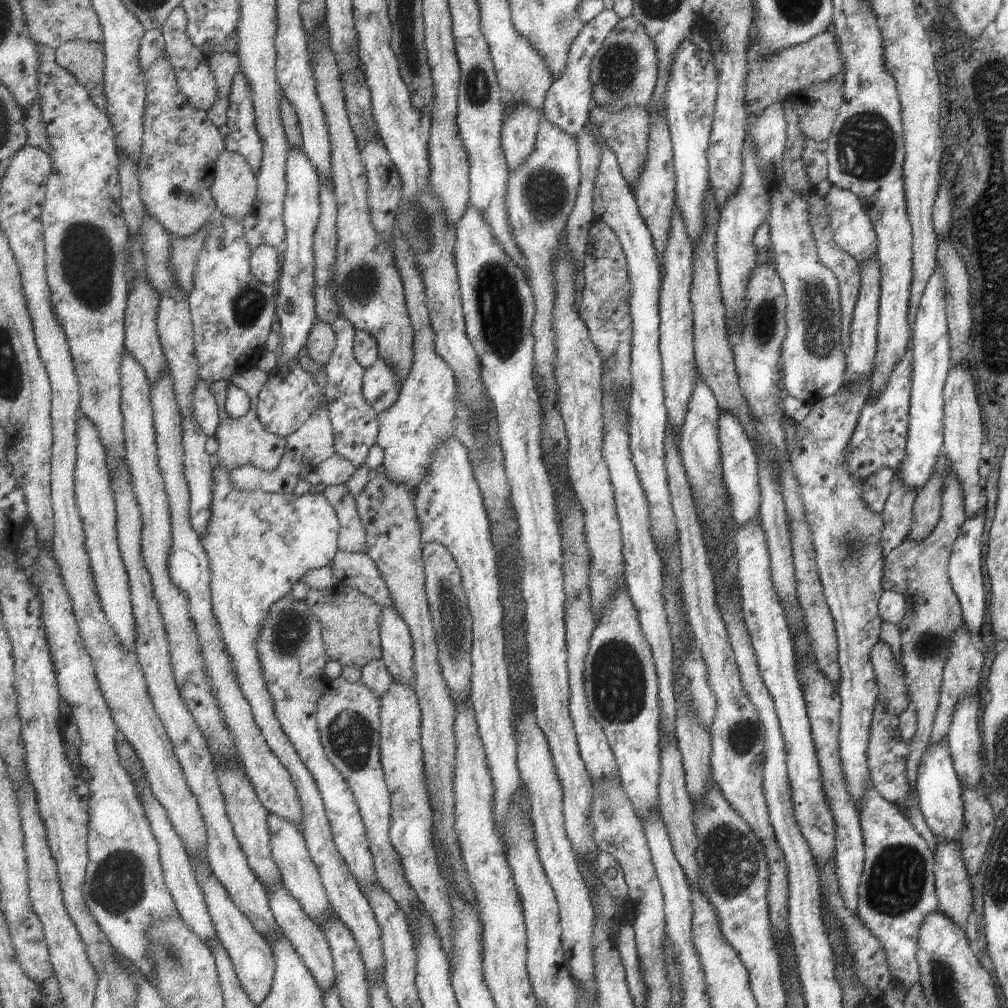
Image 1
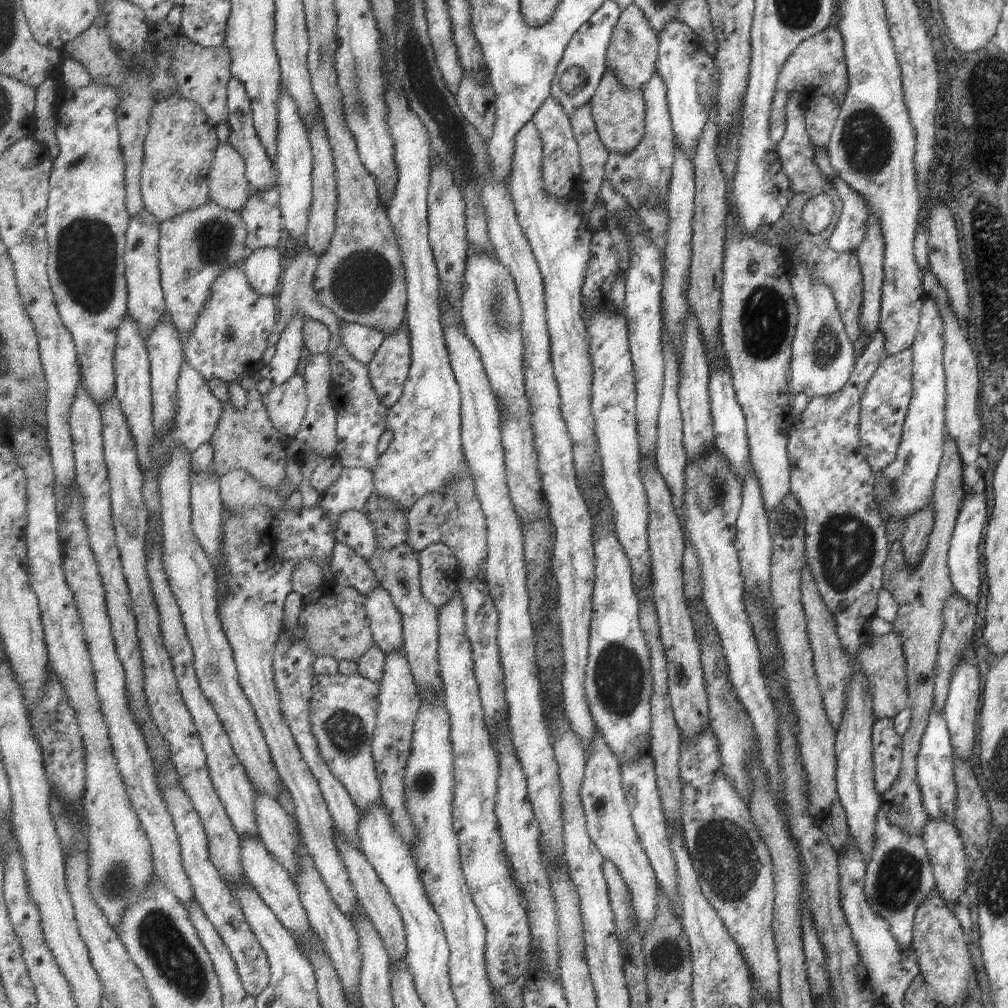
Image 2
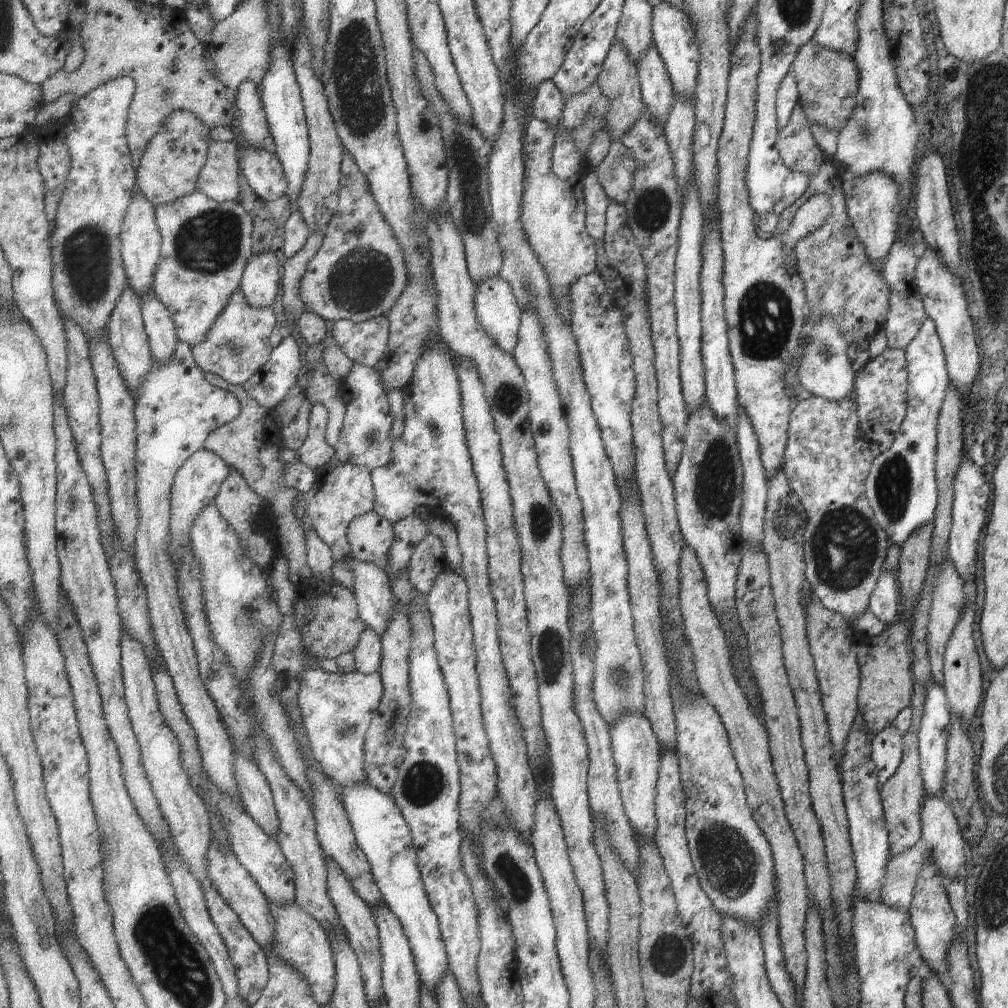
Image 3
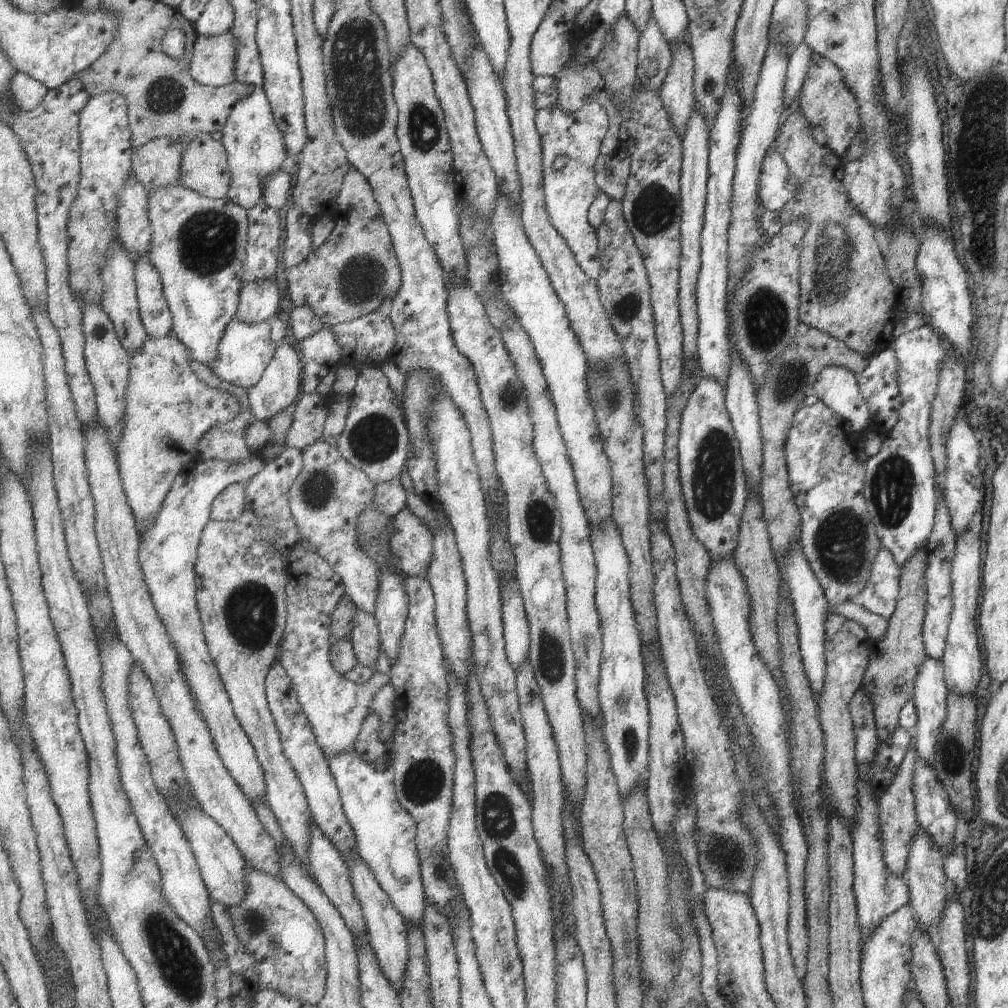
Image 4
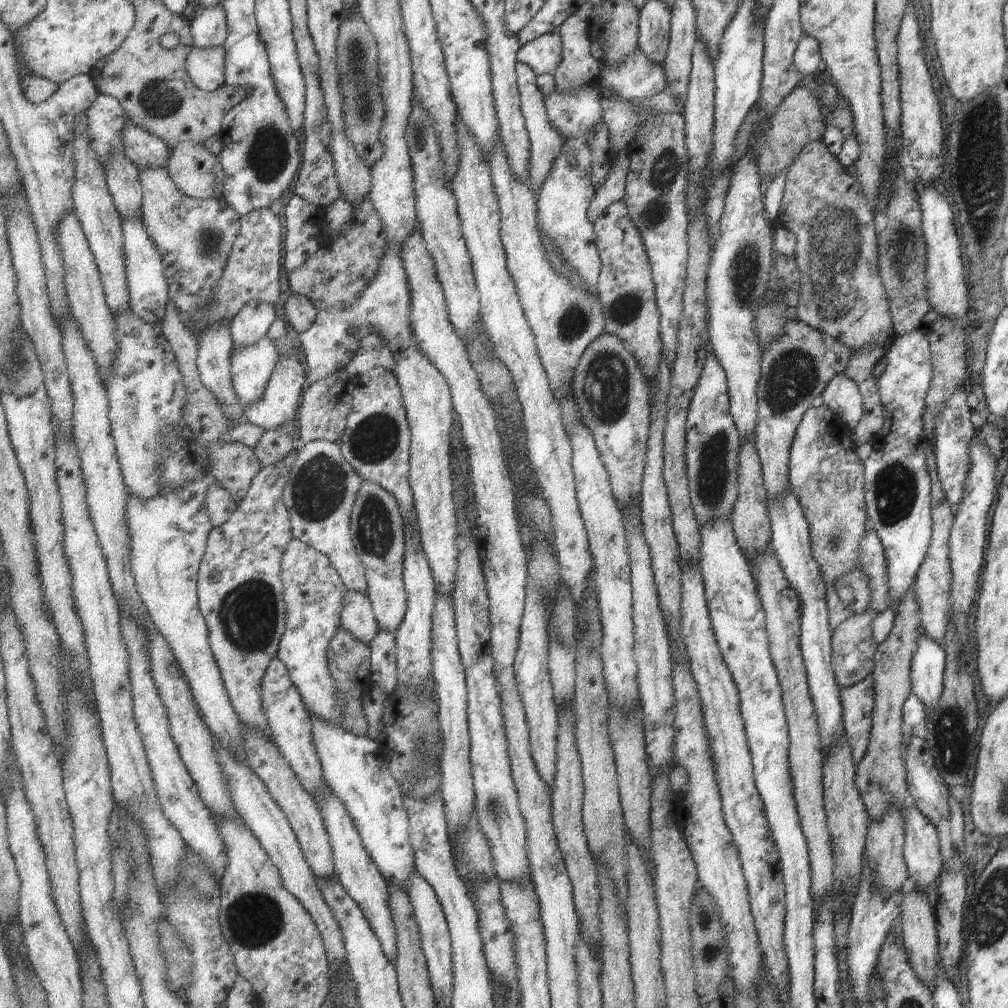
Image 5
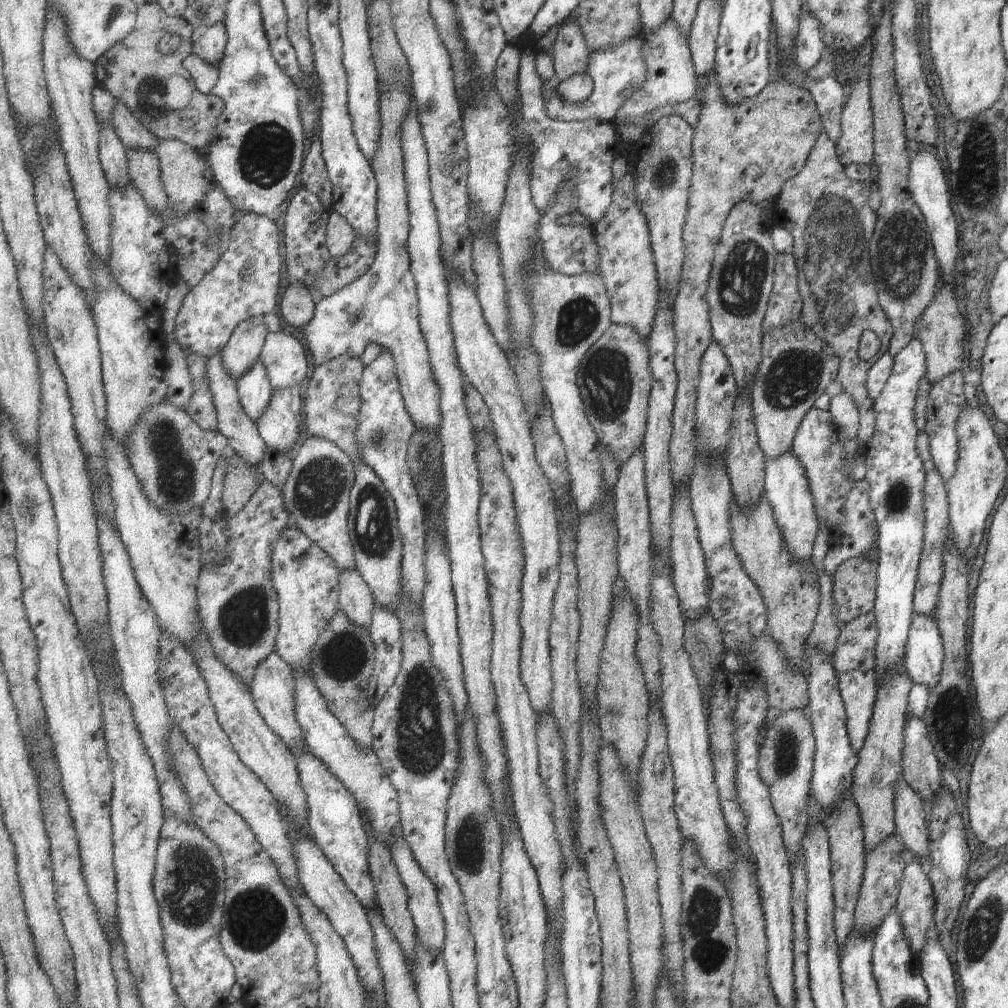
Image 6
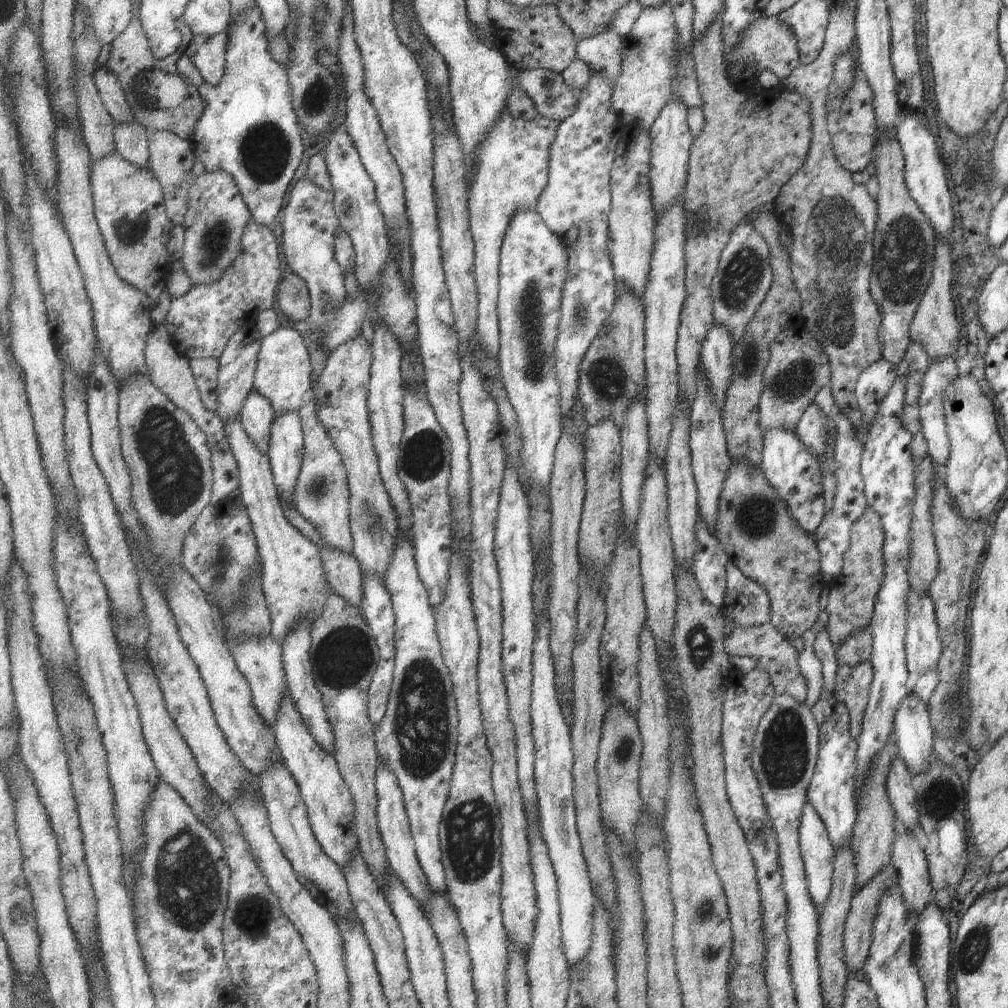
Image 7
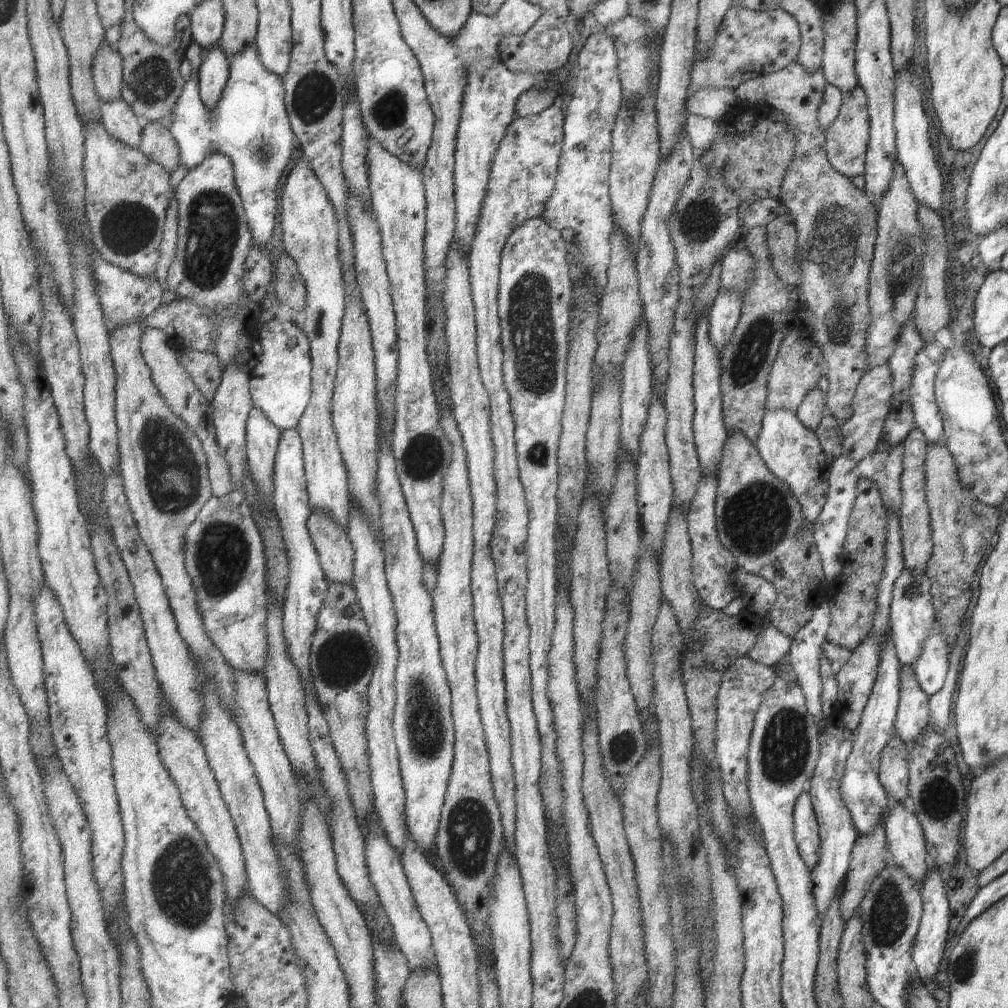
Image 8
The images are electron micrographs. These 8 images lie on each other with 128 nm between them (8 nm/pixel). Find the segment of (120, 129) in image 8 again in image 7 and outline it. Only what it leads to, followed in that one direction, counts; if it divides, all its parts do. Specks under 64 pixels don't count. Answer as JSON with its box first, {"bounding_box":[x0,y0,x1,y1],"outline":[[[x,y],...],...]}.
{"bounding_box":[116,123,150,169],"outline":[[[116,123],[116,152],[138,169],[150,168],[150,132],[141,124]]]}

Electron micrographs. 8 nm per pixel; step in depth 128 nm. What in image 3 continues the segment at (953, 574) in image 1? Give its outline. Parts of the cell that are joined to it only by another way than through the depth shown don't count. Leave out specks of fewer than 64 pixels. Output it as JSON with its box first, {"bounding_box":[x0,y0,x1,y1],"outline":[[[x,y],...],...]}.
{"bounding_box":[946,451,989,583],"outline":[[[964,451],[952,482],[952,489],[951,524],[946,546],[946,558],[962,582],[971,583],[974,580],[975,547],[977,546],[981,526],[985,522],[985,508],[987,508],[987,500],[989,500],[989,488],[985,483],[981,468],[975,465]]]}

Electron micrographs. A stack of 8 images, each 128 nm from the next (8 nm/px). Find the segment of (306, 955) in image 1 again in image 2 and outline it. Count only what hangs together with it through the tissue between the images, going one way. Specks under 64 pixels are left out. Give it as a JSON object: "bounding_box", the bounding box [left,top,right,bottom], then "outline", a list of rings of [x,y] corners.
{"bounding_box":[242,837,316,945],"outline":[[[257,837],[242,840],[242,861],[250,884],[262,896],[263,900],[272,908],[279,920],[292,933],[299,945],[311,941],[316,936],[316,931],[308,917],[308,912],[300,897],[300,891],[291,875],[279,864],[278,860],[268,851],[263,841]]]}

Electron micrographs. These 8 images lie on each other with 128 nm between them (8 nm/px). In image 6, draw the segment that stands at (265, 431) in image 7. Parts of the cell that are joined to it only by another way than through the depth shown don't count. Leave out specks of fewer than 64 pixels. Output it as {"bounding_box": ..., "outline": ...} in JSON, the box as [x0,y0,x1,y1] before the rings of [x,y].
{"bounding_box":[236,361,274,426],"outline":[[[261,361],[253,364],[251,370],[247,370],[245,376],[241,376],[241,380],[236,384],[241,405],[247,412],[247,416],[253,420],[253,424],[259,426],[261,418],[269,410],[274,394],[265,364]]]}

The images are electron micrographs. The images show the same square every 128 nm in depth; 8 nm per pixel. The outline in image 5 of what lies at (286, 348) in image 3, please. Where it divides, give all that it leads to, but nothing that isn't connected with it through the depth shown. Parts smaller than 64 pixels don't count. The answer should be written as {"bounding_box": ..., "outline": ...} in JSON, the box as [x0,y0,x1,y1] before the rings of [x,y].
{"bounding_box":[246,355,309,431],"outline":[[[281,355],[263,396],[257,399],[256,403],[246,405],[246,418],[253,424],[257,423],[263,427],[264,431],[279,428],[279,426],[292,421],[297,416],[297,410],[300,410],[299,402],[302,402],[303,388],[307,388],[309,385],[305,371],[307,368],[303,368],[303,364],[295,355]]]}

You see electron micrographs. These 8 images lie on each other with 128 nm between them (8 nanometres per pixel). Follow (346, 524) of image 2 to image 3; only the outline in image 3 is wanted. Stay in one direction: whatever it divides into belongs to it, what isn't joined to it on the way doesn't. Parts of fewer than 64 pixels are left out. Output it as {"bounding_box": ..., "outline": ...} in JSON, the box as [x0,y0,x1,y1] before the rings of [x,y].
{"bounding_box":[348,510,395,562],"outline":[[[375,510],[359,515],[348,528],[352,554],[363,562],[384,561],[395,540],[394,524]]]}

